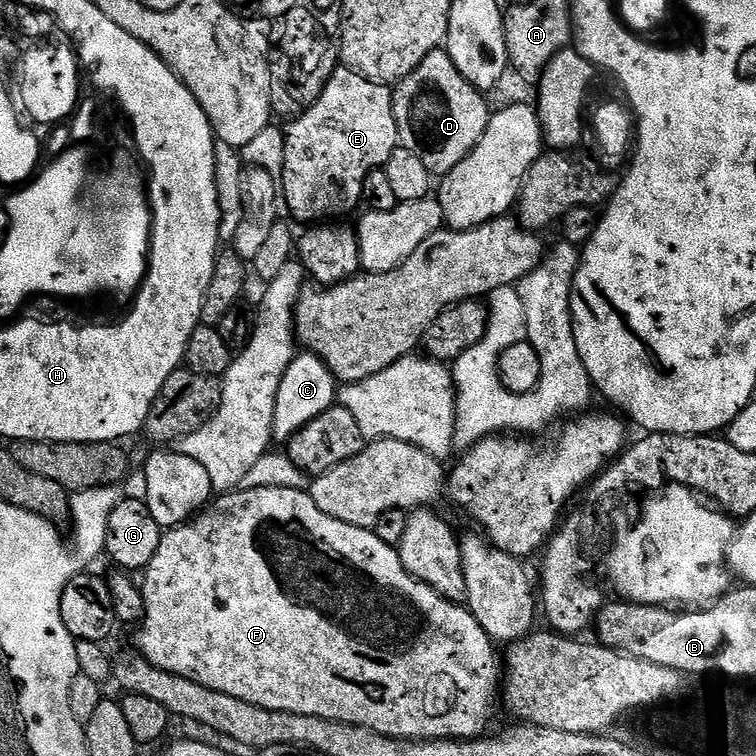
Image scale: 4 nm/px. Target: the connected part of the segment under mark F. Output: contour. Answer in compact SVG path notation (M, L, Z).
M245 488L233 490L220 495L211 501L199 514L192 517L187 524L178 528L169 528L161 535L158 554L149 562L146 569L146 586L144 594L144 618L142 623L135 629L135 651L146 658L158 668L170 674L178 674L182 678L190 678L190 682L198 682L210 690L218 690L222 694L230 694L230 698L238 698L242 702L250 702L259 708L285 712L286 714L300 714L302 716L317 716L323 720L337 720L339 724L353 724L359 728L369 728L371 732L377 732L383 736L392 736L396 740L475 740L485 735L484 727L492 716L492 707L498 704L498 697L502 692L502 660L496 657L497 645L482 630L482 626L475 620L471 612L464 604L455 604L446 598L442 598L430 586L418 582L402 566L402 558L395 547L386 545L375 536L372 528L359 528L350 526L346 522L338 522L338 518L330 518L330 514L322 514L314 502L311 491L286 490L285 488Z

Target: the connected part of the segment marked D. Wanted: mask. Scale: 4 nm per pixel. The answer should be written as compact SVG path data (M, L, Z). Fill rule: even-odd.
M447 51L426 54L405 80L395 85L392 93L394 122L400 135L399 147L410 150L430 170L433 177L443 178L482 138L488 125L490 109L480 89L474 87L454 66Z

